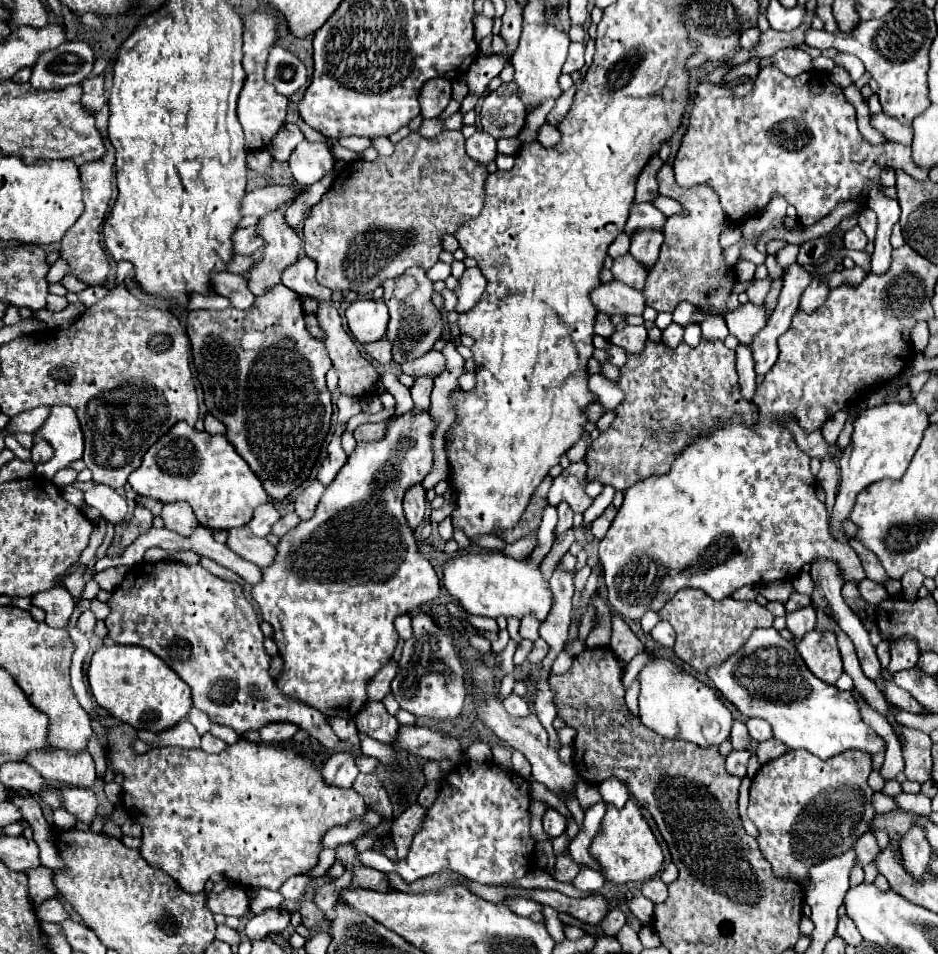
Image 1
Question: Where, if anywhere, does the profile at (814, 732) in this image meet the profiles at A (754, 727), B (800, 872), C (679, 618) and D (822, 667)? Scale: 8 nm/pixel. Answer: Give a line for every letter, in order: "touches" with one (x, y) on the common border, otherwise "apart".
A: touches (766, 721)
B: touches (830, 757)
C: touches (734, 653)
D: touches (809, 669)

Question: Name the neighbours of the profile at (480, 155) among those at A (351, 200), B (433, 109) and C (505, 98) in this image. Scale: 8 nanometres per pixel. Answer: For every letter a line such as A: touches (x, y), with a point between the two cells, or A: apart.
A: touches (470, 155)
B: apart
C: touches (488, 133)

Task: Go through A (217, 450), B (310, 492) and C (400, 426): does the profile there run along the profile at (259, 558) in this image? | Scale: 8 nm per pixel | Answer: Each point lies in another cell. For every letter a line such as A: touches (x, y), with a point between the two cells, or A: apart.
A: touches (237, 527)
B: apart
C: touches (272, 560)

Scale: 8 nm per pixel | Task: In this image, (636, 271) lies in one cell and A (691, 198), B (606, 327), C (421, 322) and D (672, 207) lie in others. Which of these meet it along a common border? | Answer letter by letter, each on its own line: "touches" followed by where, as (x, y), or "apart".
A: touches (645, 280)
B: apart
C: apart
D: apart

